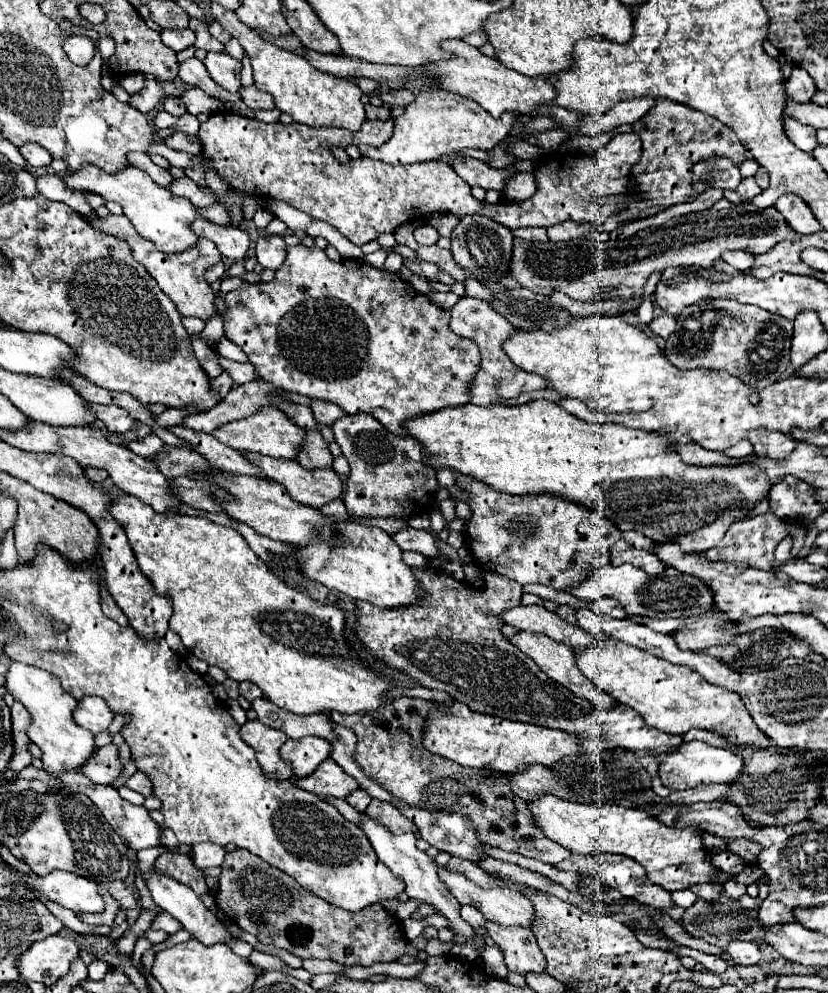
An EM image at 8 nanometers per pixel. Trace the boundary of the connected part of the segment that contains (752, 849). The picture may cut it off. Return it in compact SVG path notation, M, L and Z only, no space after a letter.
M724 839L726 847L730 853L738 855L746 865L756 865L758 863L758 853L762 851L762 847L754 841L748 839Z

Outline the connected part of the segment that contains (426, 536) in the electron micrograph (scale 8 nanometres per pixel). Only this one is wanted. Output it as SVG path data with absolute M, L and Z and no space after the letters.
M400 529L398 533L392 535L394 543L402 549L402 551L418 551L426 557L444 557L436 545L436 539L432 533L428 531L420 531L420 529Z

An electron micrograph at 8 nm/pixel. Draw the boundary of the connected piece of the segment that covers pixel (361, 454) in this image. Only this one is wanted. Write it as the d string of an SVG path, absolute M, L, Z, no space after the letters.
M366 413L342 415L332 433L350 463L344 505L350 517L412 517L434 509L436 471L426 465L426 453L412 437L398 437Z

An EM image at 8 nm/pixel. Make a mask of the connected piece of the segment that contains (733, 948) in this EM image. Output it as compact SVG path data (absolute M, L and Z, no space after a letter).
M732 941L726 947L726 953L734 959L736 965L756 965L760 963L760 947L750 941Z

